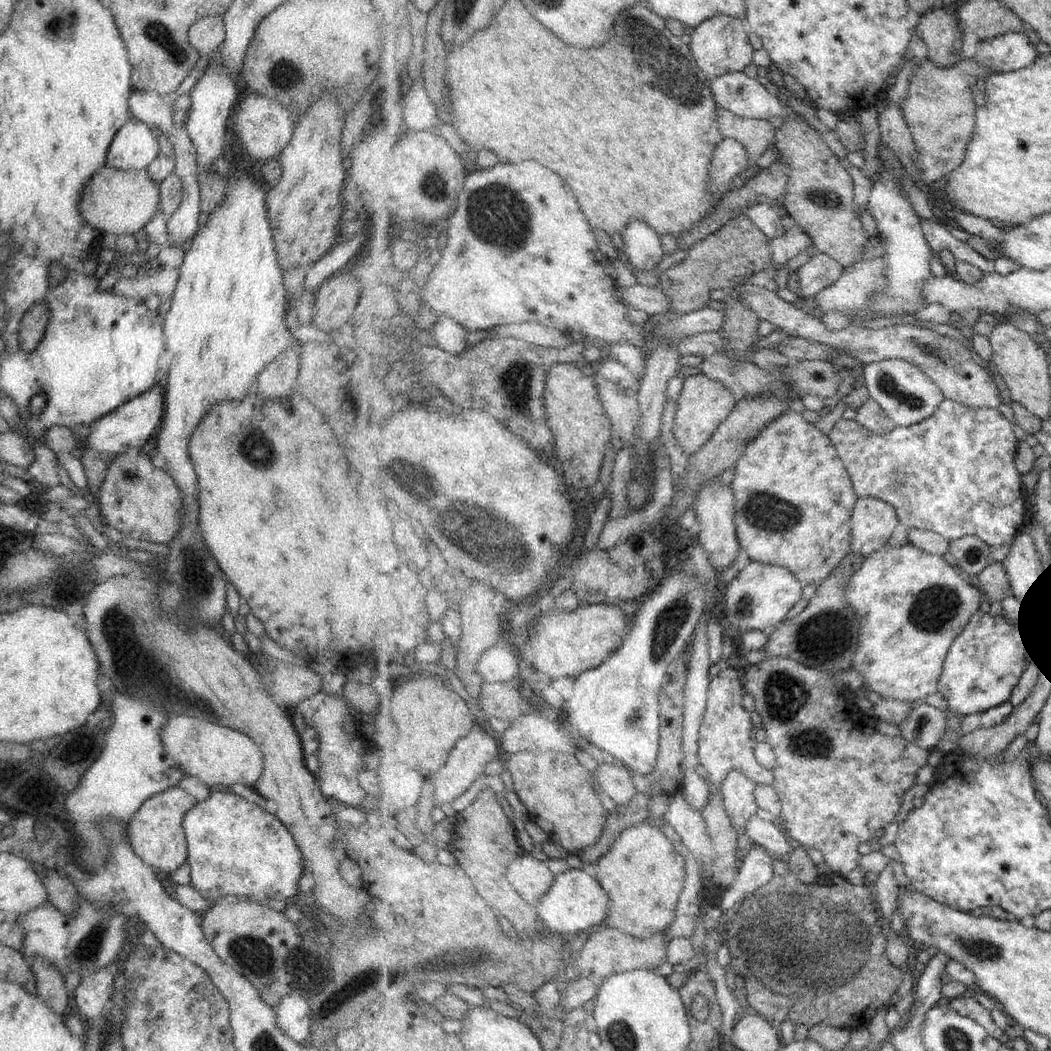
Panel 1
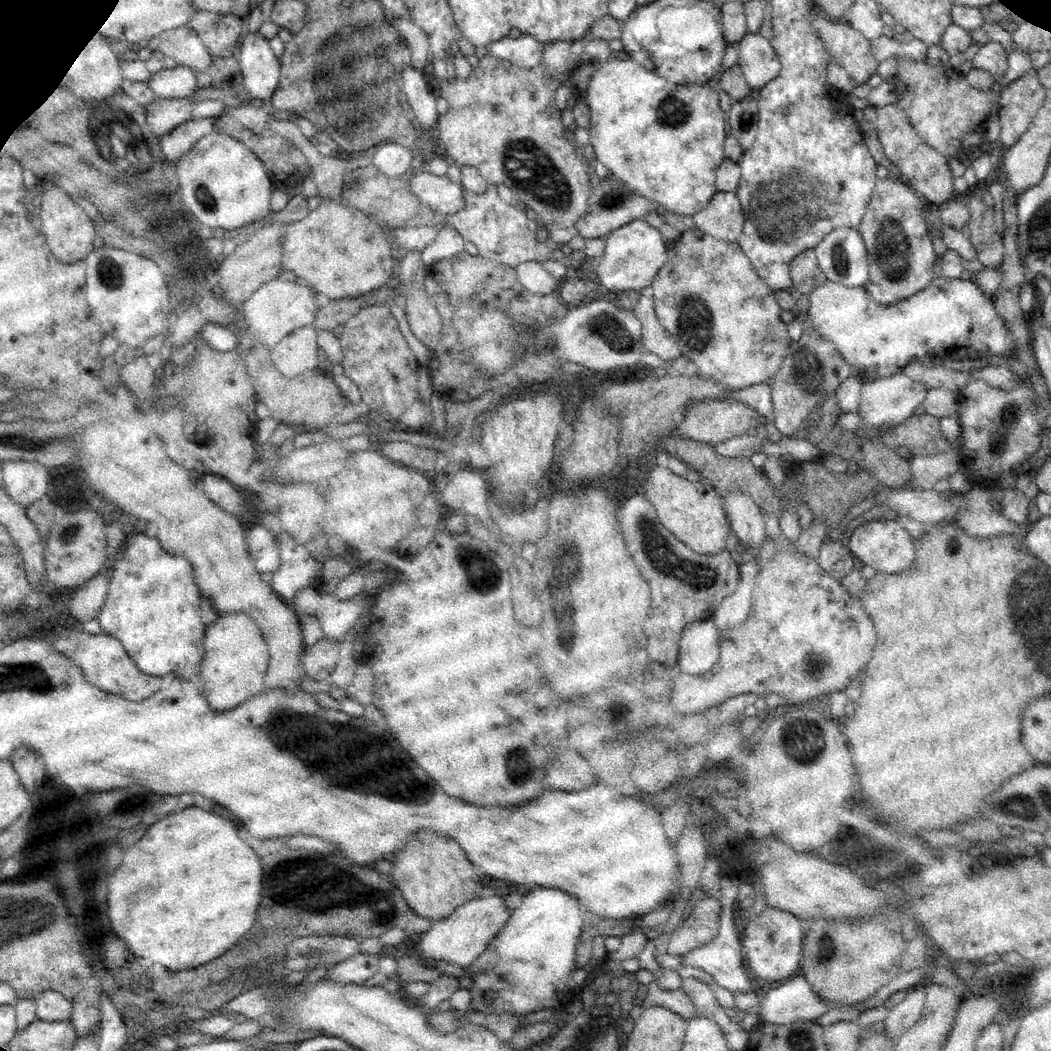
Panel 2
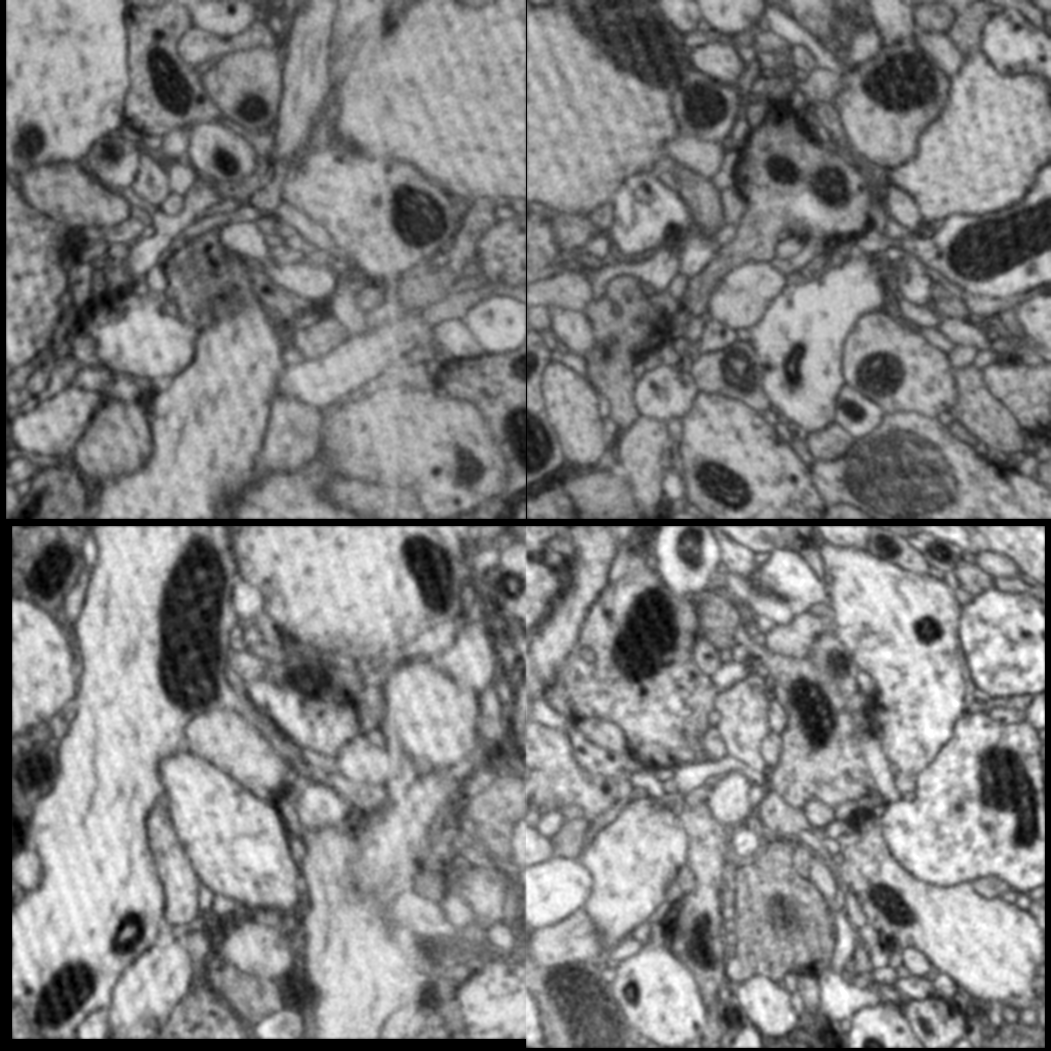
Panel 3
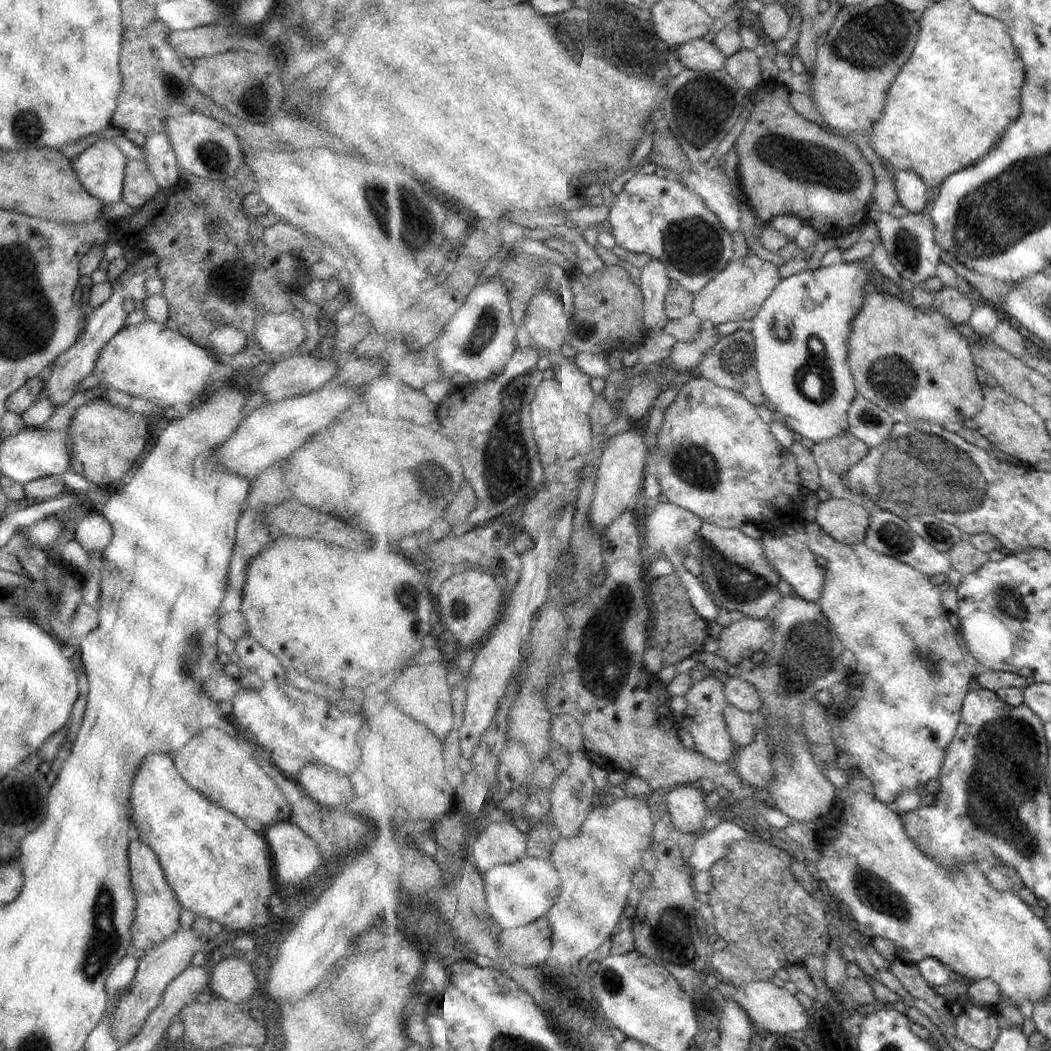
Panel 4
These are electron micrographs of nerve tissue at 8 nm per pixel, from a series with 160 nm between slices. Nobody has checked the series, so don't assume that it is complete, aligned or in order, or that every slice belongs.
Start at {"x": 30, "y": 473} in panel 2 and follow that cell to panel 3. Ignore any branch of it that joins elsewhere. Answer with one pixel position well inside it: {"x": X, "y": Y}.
{"x": 280, "y": 1034}

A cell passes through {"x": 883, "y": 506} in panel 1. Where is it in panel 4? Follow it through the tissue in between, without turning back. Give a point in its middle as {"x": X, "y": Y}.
{"x": 846, "y": 521}

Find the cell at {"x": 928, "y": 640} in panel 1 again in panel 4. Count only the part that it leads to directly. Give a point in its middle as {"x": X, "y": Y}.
{"x": 910, "y": 694}

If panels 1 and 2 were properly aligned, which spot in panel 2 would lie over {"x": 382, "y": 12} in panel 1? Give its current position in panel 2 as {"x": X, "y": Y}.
{"x": 925, "y": 872}

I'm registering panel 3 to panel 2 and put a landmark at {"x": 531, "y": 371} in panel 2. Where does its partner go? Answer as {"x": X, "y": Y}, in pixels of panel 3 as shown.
{"x": 624, "y": 615}

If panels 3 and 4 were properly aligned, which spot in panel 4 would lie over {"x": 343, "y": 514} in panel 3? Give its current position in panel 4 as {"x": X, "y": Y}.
{"x": 337, "y": 541}

